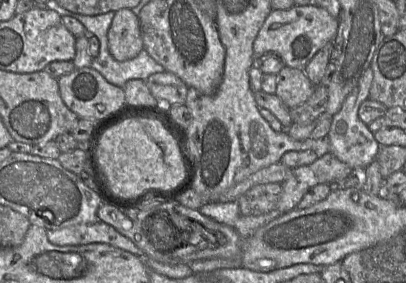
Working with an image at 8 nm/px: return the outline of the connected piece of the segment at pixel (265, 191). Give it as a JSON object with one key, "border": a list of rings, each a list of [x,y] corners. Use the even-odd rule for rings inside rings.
{"border":[[[281,183],[259,184],[242,194],[236,203],[244,216],[259,216],[276,209],[281,192]]]}

